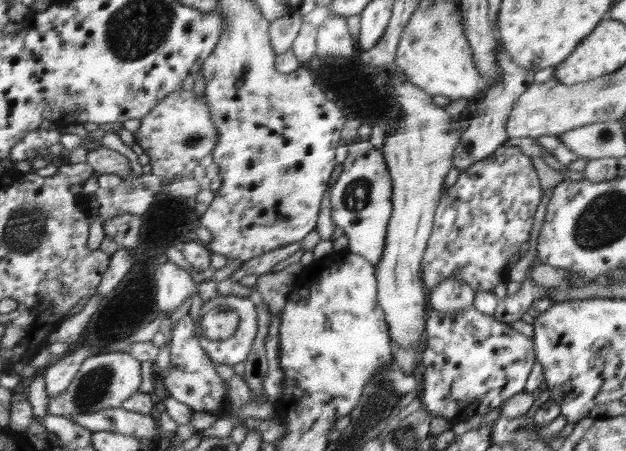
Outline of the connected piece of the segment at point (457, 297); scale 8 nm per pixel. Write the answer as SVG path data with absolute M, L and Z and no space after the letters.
M449 278L435 287L429 296L429 307L445 315L465 311L474 305L475 290L461 279Z

